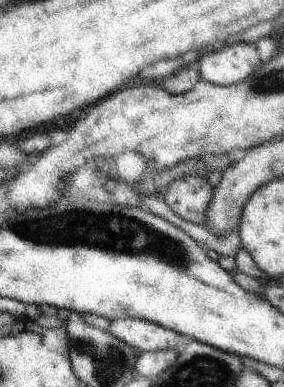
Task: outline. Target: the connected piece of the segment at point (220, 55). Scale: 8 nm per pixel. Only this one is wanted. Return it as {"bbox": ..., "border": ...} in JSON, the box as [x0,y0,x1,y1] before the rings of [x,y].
{"bbox":[199,43,262,86],"border":[[[241,43],[213,51],[199,59],[200,79],[228,86],[243,81],[262,66],[256,44]]]}

